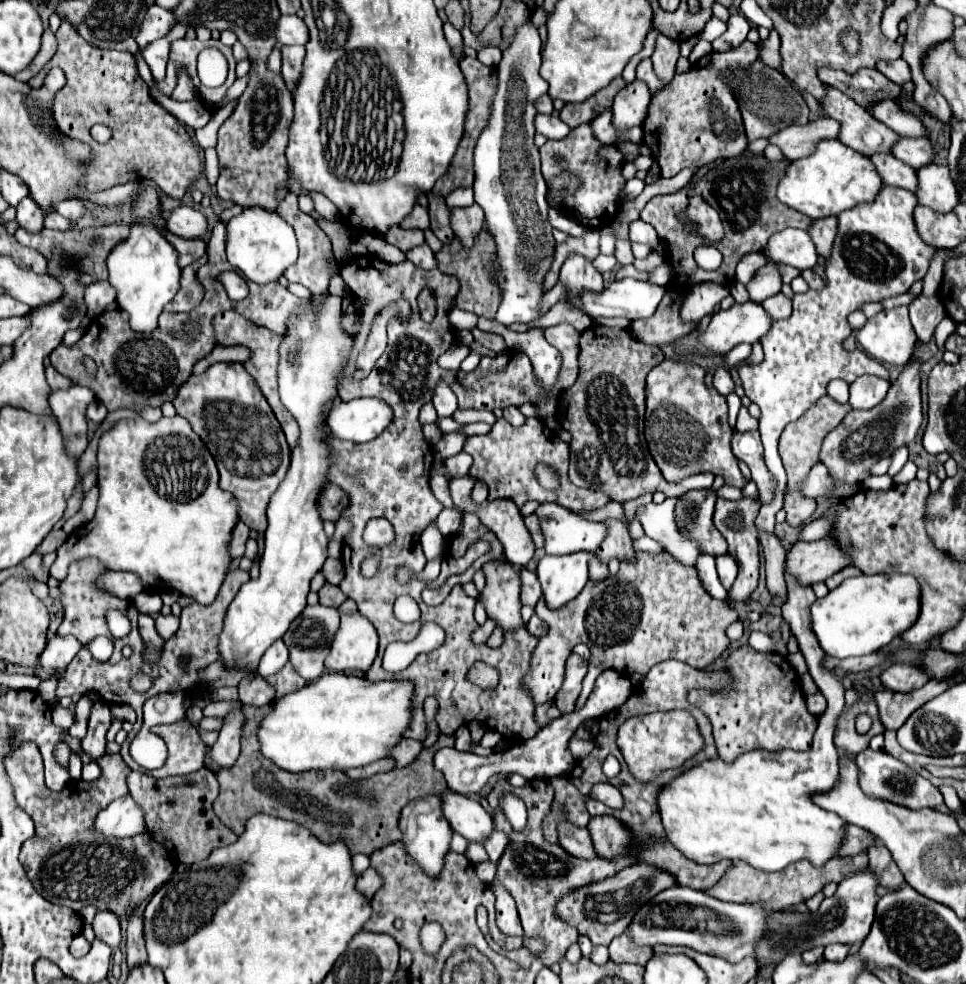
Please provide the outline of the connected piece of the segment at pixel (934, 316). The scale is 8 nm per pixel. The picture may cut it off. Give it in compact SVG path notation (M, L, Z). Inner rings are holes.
M921 294L914 299L914 301L910 303L908 307L911 324L916 333L918 341L921 342L920 344L928 343L933 338L934 329L946 316L946 310L943 304L937 295L928 300ZM937 301L939 301L938 311L929 312L929 310L933 310L932 308L928 308L929 302L936 304Z

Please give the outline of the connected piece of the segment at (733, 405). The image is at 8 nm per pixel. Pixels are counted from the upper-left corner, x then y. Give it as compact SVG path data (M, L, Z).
M736 392L728 394L728 422L730 426L734 429L740 410L740 398L736 396Z

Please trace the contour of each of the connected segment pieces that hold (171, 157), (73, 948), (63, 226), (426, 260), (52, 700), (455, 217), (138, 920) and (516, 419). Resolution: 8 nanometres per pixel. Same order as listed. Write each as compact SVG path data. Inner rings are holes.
M62 20L56 32L56 56L34 78L30 78L28 84L32 88L40 88L52 66L60 66L66 72L66 86L58 90L52 100L52 116L60 134L82 140L92 148L80 186L88 192L100 192L116 184L154 180L168 196L180 200L202 170L200 158L178 120L152 100L148 86L138 74L134 56L128 52L100 50L90 46L90 42L86 44L68 20ZM94 124L108 124L112 128L112 140L108 144L92 140L90 128Z
M82 934L74 936L74 940L70 944L70 954L74 954L74 958L80 958L80 956L88 954L88 950L90 950L90 942Z
M49 212L44 218L44 228L66 231L70 228L70 221L60 214Z
M422 244L422 246L416 246L414 250L406 252L406 258L416 264L418 268L424 268L424 270L432 270L432 268L438 268L436 264L436 258L434 258L434 252L430 250L428 244Z
M52 676L52 678L48 678L48 680L44 680L44 682L40 682L40 686L38 686L38 694L42 696L42 700L46 702L46 704L56 704L56 696L54 696L54 690L56 690L56 676Z
M472 204L468 208L456 208L450 216L450 226L462 246L468 248L470 244L474 244L474 238L484 228L484 212L478 204Z
M132 908L128 918L128 942L126 942L126 958L128 966L134 968L138 964L146 962L146 940L144 940L144 922L142 912L138 908Z
M516 406L504 408L504 420L510 422L512 426L522 426L522 422L526 422L526 418L520 414L520 410Z

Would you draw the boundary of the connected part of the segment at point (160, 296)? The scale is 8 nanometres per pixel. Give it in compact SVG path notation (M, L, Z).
M144 188L134 202L134 214L138 216L138 220L132 226L128 240L118 244L106 260L110 272L108 282L116 288L116 302L120 310L128 312L130 326L136 332L156 330L158 316L180 288L180 268L176 264L178 254L158 232L158 228L164 226L158 206L158 194L152 188Z

